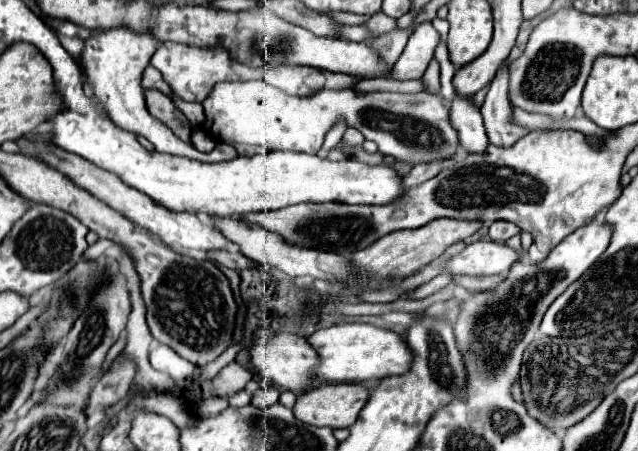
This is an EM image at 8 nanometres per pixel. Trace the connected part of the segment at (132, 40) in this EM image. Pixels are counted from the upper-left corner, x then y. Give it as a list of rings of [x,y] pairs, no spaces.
[[[113,28],[107,32],[99,32],[97,36],[89,38],[83,50],[83,68],[87,74],[87,82],[93,84],[95,88],[95,98],[103,106],[103,110],[109,114],[109,118],[123,130],[133,132],[137,136],[147,138],[153,148],[161,154],[173,154],[173,156],[189,156],[199,162],[215,163],[232,160],[238,154],[233,146],[226,143],[219,143],[209,153],[199,152],[195,146],[181,142],[167,126],[163,126],[159,120],[155,120],[143,98],[143,88],[141,88],[141,78],[145,68],[151,62],[151,56],[157,50],[157,40],[149,34],[137,34],[127,28]]]

